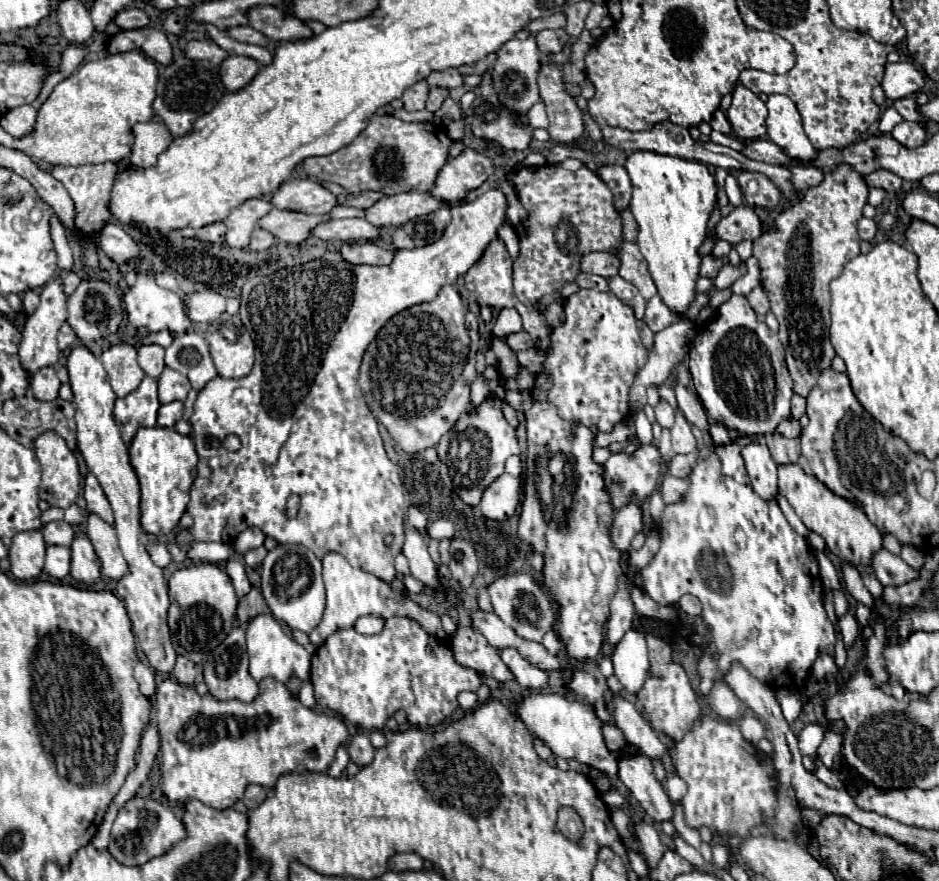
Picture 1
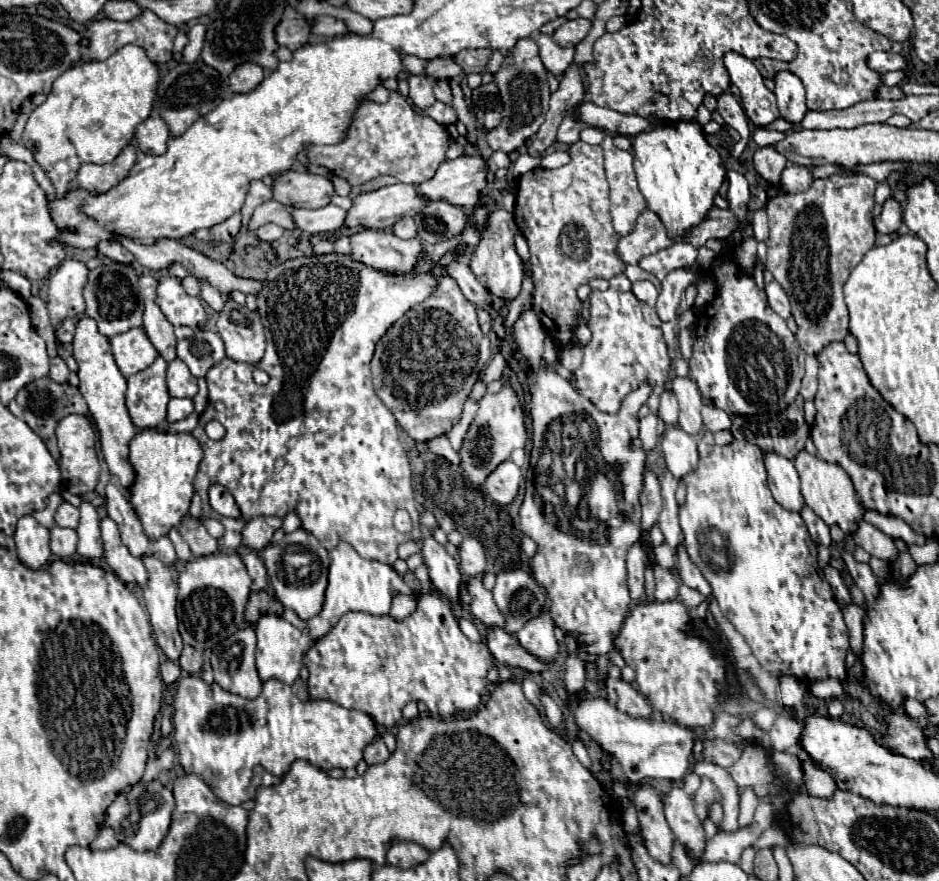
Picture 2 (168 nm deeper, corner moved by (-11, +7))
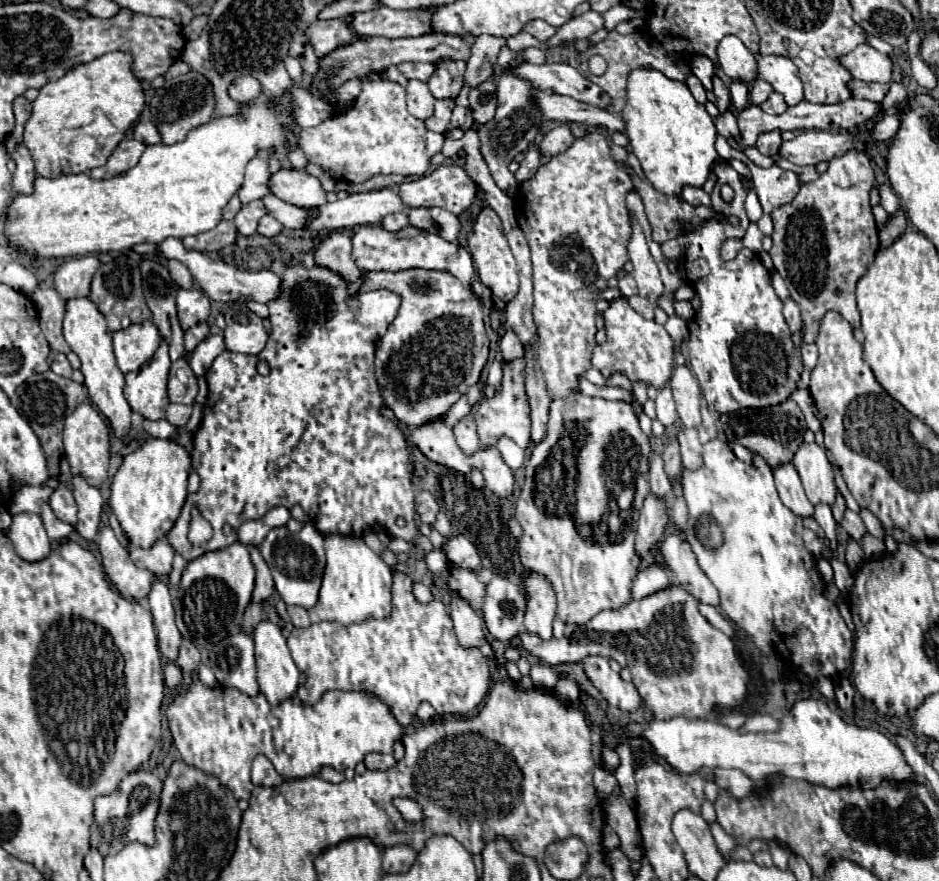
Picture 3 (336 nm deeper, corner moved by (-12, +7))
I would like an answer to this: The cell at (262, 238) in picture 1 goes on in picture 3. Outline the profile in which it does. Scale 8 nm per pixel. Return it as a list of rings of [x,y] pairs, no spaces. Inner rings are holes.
[[[266,215],[266,217],[262,217],[262,221],[258,225],[258,233],[264,237],[276,237],[282,233],[282,223],[278,219]]]

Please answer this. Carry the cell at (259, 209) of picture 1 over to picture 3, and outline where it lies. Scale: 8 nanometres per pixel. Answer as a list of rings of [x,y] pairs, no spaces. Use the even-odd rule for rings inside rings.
[[[258,153],[246,165],[244,183],[242,183],[242,189],[238,191],[238,197],[240,197],[242,205],[248,205],[250,201],[264,199],[266,195],[270,195],[268,181],[270,181],[270,173],[268,173],[268,153]]]

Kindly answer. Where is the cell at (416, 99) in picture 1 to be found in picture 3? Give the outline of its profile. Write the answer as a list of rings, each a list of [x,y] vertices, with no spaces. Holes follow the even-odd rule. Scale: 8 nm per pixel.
[[[412,79],[408,81],[406,85],[406,93],[408,93],[408,109],[414,117],[418,119],[428,119],[432,113],[434,113],[434,95],[430,93],[428,85],[418,81],[418,79]]]

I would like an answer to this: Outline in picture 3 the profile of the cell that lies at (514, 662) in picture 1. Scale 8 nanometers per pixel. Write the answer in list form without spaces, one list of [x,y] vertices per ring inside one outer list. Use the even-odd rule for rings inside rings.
[[[530,573],[526,577],[526,593],[528,593],[528,605],[526,605],[526,617],[524,617],[526,631],[538,635],[544,641],[552,639],[556,601],[554,601],[554,591],[550,589],[550,583],[544,577]]]

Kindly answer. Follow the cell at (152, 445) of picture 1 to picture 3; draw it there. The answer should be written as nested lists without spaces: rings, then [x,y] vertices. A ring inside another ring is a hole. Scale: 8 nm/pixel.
[[[150,437],[142,441],[136,451],[124,455],[124,461],[118,467],[110,487],[110,505],[122,525],[124,535],[134,541],[134,545],[148,549],[158,539],[168,535],[186,501],[190,469],[190,453],[174,439]]]

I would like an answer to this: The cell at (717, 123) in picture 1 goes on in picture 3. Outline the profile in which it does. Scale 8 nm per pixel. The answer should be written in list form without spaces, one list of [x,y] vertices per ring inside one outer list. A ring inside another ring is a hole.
[[[714,75],[714,95],[716,95],[716,107],[720,113],[728,111],[730,105],[732,105],[732,99],[730,99],[730,91],[724,87],[724,83],[720,81],[720,77]]]

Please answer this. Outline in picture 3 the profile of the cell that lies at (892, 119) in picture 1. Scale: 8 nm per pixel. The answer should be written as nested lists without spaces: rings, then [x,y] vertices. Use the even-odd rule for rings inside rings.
[[[886,115],[886,117],[882,117],[882,119],[876,123],[874,133],[872,133],[872,141],[886,141],[886,139],[890,139],[898,129],[900,129],[900,119],[898,119],[898,117],[892,117],[892,115]]]

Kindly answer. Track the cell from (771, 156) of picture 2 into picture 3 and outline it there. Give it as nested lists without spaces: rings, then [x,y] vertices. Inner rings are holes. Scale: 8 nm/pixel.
[[[770,131],[770,133],[762,133],[756,141],[756,149],[766,155],[766,157],[778,157],[780,153],[780,145],[782,145],[782,137],[780,131]]]

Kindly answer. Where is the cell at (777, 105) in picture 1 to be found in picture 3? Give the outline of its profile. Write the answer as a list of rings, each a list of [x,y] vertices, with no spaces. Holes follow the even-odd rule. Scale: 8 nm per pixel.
[[[756,55],[756,61],[758,61],[758,77],[768,81],[774,87],[774,91],[778,91],[784,97],[786,105],[792,107],[804,99],[798,67],[788,57]]]

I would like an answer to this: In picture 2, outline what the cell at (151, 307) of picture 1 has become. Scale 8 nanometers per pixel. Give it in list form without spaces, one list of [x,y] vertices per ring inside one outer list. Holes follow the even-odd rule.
[[[177,277],[159,279],[157,305],[175,327],[179,327],[179,325],[203,327],[205,325],[207,315],[205,315],[201,297],[187,295]]]

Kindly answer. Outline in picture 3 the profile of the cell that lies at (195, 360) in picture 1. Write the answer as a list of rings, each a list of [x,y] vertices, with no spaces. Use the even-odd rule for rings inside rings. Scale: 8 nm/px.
[[[210,335],[210,337],[206,337],[204,341],[200,341],[200,343],[192,349],[192,353],[190,353],[190,357],[188,357],[188,365],[190,365],[190,369],[192,369],[196,375],[204,375],[204,373],[208,371],[208,367],[212,365],[212,361],[214,361],[220,353],[224,353],[224,351],[226,351],[224,339],[222,339],[220,335]]]

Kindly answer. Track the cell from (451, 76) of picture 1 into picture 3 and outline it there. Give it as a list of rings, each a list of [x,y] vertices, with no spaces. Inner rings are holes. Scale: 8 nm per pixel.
[[[402,63],[402,65],[398,65],[398,71],[404,73],[406,79],[428,81],[432,77],[432,73],[436,71],[436,65],[434,63]]]

